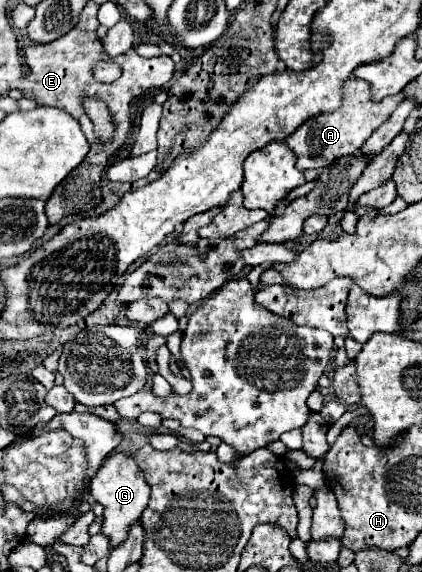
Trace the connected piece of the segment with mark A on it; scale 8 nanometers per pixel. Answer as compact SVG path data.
M353 76L345 82L343 96L345 100L339 110L329 114L317 114L317 118L303 122L289 138L285 138L287 146L297 154L297 168L301 172L309 168L325 168L339 156L357 154L369 138L369 134L373 134L373 130L377 130L377 126L381 126L391 116L391 112L403 102L401 94L375 102L371 98L371 86Z

